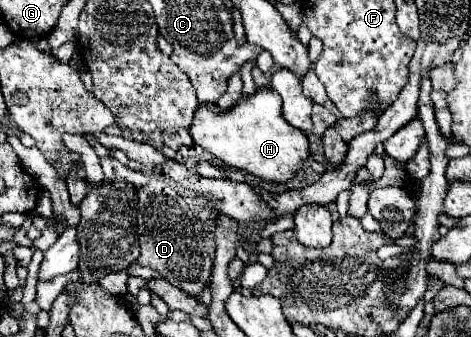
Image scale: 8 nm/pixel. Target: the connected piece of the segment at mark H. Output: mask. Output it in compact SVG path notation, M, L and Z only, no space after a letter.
M256 88L254 94L242 96L228 110L220 110L218 104L200 104L188 132L198 146L224 164L246 170L268 182L290 180L310 154L306 134L284 120L280 96L270 88Z

